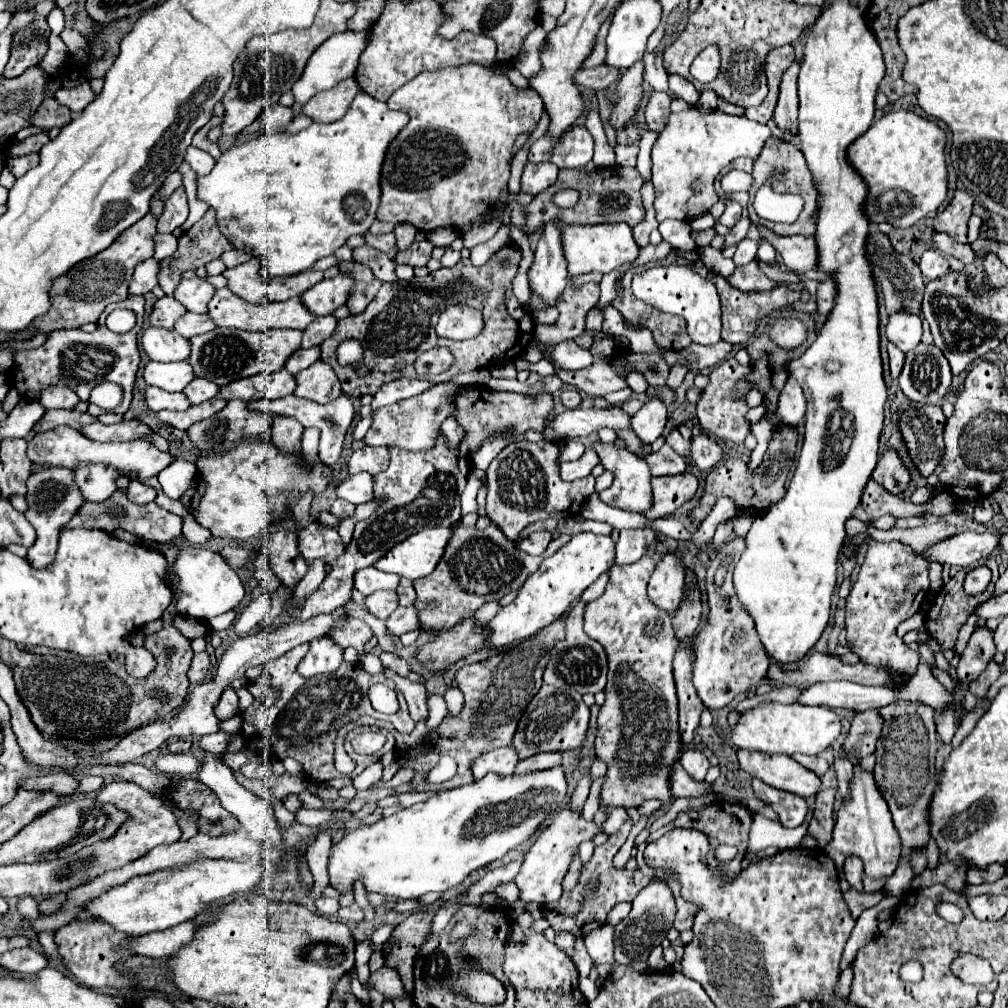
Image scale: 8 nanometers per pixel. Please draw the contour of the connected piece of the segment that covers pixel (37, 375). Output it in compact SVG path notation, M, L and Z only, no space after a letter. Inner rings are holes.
M128 296L122 302L110 304L100 320L98 320L98 328L90 334L80 332L80 330L56 330L48 336L46 344L34 350L18 350L14 356L14 378L22 380L22 382L12 382L12 386L16 386L26 398L32 398L37 402L40 394L51 385L66 384L68 388L72 388L78 398L82 402L88 402L90 390L106 380L116 382L124 388L124 400L122 404L116 408L118 414L126 414L130 402L132 402L132 388L134 388L134 380L136 380L136 372L138 372L138 364L140 364L140 354L138 354L138 332L142 330L142 316L144 316L144 296ZM114 308L130 308L132 312L136 312L138 316L138 324L134 326L134 330L126 332L126 334L114 334L104 326L104 318L110 314L110 310Z

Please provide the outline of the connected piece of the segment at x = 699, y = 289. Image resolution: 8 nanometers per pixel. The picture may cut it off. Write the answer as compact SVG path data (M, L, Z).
M654 266L644 272L638 272L632 280L632 292L636 298L652 304L654 308L686 318L688 334L694 342L710 346L720 342L720 328L722 328L722 312L716 286L702 278L700 274L692 272L686 266Z

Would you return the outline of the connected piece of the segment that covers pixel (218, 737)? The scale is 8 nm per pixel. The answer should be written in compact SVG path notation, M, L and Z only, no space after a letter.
M221 730L216 734L205 735L200 739L199 746L214 754L223 753L228 746L228 733Z

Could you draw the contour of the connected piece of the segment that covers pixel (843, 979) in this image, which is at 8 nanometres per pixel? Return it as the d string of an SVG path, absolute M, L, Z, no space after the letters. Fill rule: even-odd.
M848 966L842 974L840 974L840 982L838 982L838 994L840 996L848 996L850 994L850 984L852 984L852 966Z

